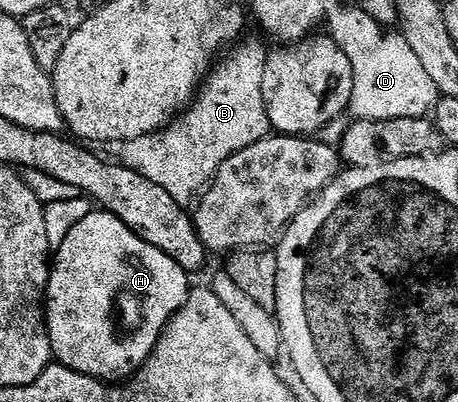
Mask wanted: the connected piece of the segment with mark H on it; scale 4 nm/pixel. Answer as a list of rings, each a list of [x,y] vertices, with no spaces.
[[[104,210],[83,214],[54,253],[45,297],[47,337],[58,363],[104,382],[123,382],[135,375],[157,346],[167,321],[187,300],[189,276],[171,257],[134,233],[119,217]]]

